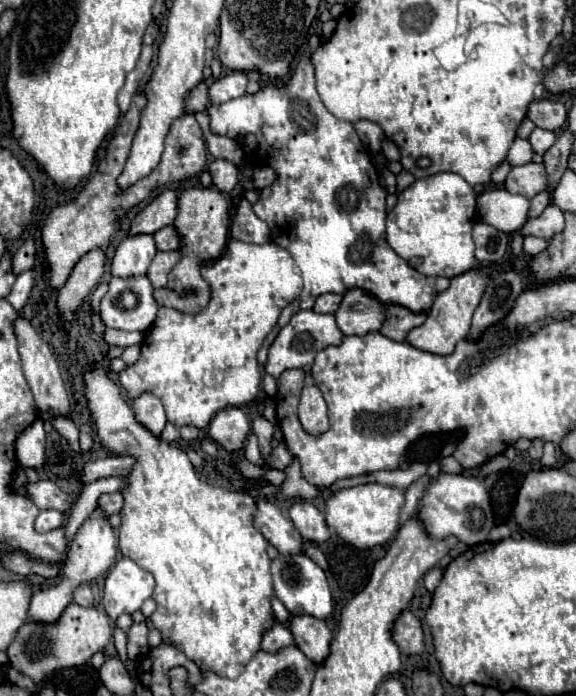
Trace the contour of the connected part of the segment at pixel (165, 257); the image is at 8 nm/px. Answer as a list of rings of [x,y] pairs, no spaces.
[[[157,252],[157,256],[153,258],[153,262],[147,270],[149,280],[153,280],[153,282],[167,280],[167,274],[179,262],[179,258],[181,258],[181,252]]]

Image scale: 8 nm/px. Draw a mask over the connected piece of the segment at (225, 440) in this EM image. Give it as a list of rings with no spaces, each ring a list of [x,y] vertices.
[[[223,408],[209,424],[209,436],[229,452],[243,448],[249,432],[251,426],[241,408]]]

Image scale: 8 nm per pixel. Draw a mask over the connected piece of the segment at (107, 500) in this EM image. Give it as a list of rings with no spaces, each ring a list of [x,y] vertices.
[[[103,494],[99,498],[99,506],[105,510],[107,516],[111,516],[111,514],[115,514],[115,512],[121,510],[121,506],[123,506],[123,494]]]

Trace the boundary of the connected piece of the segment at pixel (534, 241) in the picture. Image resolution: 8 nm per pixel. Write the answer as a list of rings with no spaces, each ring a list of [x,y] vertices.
[[[527,236],[527,238],[525,238],[525,244],[523,244],[523,250],[525,250],[525,254],[531,254],[531,256],[535,256],[535,254],[543,252],[547,246],[549,246],[549,240],[547,240],[547,238]]]

